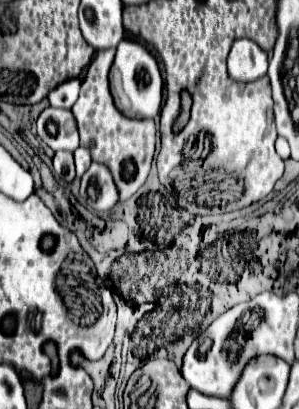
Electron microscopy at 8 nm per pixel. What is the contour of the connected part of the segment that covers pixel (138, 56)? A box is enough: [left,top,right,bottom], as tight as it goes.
[114,39,162,119]

